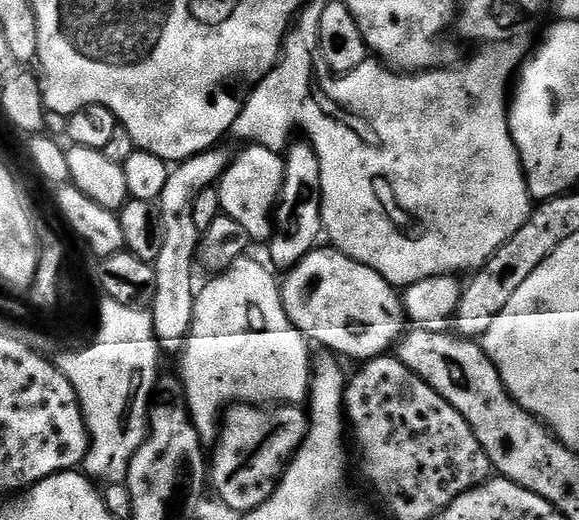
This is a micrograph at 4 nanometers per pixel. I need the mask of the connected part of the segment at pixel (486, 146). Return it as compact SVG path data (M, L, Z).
M503 43L493 44L491 46L481 47L480 53L477 56L472 56L469 60L464 60L461 64L456 64L453 68L440 68L441 66L433 67L431 70L417 70L411 74L401 74L399 71L393 70L383 63L377 62L375 59L369 58L364 61L362 66L358 66L354 70L343 74L323 74L320 76L321 69L315 68L312 65L312 60L308 56L299 56L298 53L292 52L283 57L277 63L275 68L269 69L265 73L263 80L259 84L253 87L252 91L248 93L245 101L244 108L238 114L238 118L234 122L234 126L231 130L231 135L233 137L238 136L240 138L244 137L246 134L246 128L248 126L248 136L249 141L252 144L261 144L264 148L269 148L275 152L283 153L287 149L288 145L293 143L294 135L292 136L292 131L295 128L301 128L303 135L306 137L308 143L314 146L314 150L318 155L320 155L320 165L322 166L322 222L324 223L323 235L328 236L330 239L331 247L335 248L336 251L346 254L350 258L354 258L358 262L362 262L362 266L370 266L378 274L382 274L382 278L386 278L386 282L390 282L394 286L407 286L418 282L422 278L430 278L431 276L447 276L449 274L468 274L477 268L481 268L485 262L491 258L494 253L496 253L503 244L508 241L510 236L518 230L518 226L522 226L522 222L526 222L530 209L533 207L534 201L528 194L528 183L524 177L524 167L520 164L520 155L518 150L514 146L514 138L510 134L510 126L508 125L508 106L510 103L510 85L514 80L514 68L510 65L504 64L504 48Z

